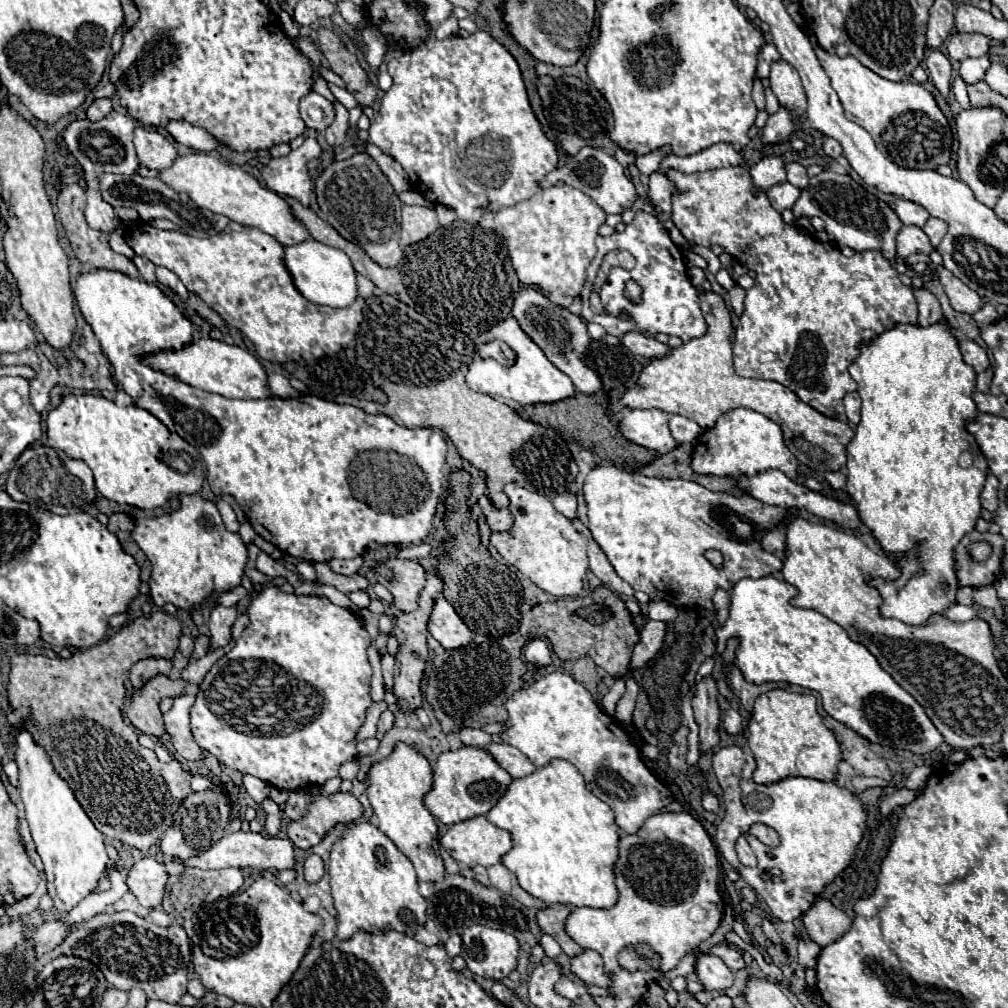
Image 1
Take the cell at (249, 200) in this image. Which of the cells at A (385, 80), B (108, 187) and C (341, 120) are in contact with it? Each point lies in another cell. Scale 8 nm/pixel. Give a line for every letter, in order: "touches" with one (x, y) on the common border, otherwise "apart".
A: apart
B: touches (160, 181)
C: apart

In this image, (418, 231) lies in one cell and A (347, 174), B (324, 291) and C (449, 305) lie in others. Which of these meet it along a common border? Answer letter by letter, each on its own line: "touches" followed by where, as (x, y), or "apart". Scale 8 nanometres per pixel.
A: touches (400, 229)
B: apart
C: touches (423, 239)

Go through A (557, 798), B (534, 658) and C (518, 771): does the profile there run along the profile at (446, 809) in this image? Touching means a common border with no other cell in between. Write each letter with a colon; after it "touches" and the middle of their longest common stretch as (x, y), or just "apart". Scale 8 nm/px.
A: touches (499, 797)
B: apart
C: touches (498, 763)

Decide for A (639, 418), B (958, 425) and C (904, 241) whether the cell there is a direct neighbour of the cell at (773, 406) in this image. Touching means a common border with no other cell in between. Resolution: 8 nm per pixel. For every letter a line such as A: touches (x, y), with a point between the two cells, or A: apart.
A: touches (651, 407)
B: touches (846, 446)
C: apart

